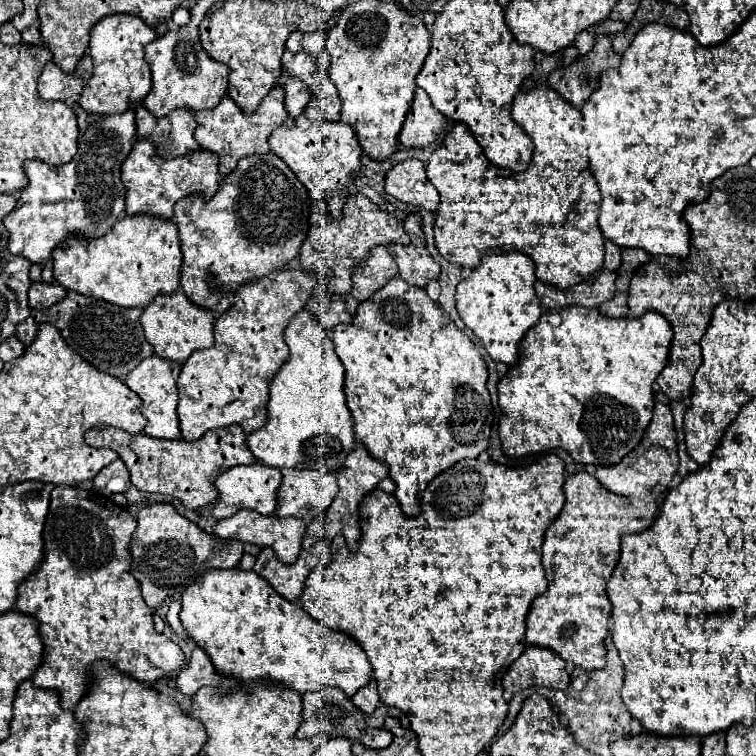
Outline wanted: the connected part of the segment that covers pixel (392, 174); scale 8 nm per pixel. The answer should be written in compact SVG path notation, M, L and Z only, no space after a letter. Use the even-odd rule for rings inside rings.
M419 159L397 163L385 177L385 191L401 203L417 205L433 213L439 205L439 193L427 181L425 163Z

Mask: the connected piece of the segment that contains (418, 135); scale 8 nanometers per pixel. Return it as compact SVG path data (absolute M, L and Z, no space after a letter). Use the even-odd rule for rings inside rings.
M417 89L413 105L399 133L399 141L403 147L427 147L445 131L445 127L447 119L433 109L427 93Z

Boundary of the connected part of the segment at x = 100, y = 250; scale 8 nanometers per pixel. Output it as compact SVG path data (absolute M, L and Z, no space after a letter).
M133 215L117 221L105 237L67 239L53 253L53 277L67 291L119 307L145 309L157 295L171 295L179 289L181 259L179 233L173 221Z

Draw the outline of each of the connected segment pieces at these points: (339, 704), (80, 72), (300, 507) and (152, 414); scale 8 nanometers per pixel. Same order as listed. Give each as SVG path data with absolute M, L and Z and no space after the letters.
M327 687L315 693L305 693L303 695L303 723L297 731L299 739L307 739L315 733L325 733L329 737L347 737L351 741L359 741L361 745L369 747L369 749L385 749L389 747L393 735L387 729L371 729L365 725L365 715L351 703L351 699L347 695L343 695L343 691L335 689L335 687Z
M87 53L81 59L75 73L63 73L59 67L45 67L39 79L39 95L43 99L67 101L69 97L81 95L91 73L93 73L93 63Z
M281 469L281 473L283 473L283 483L279 487L277 517L297 517L297 519L305 519L309 523L327 511L327 507L333 503L333 497L339 491L333 473L321 473L317 469L303 469L303 471Z
M151 355L147 359L143 359L143 363L139 363L125 379L125 385L139 395L141 405L139 405L139 413L147 419L147 425L143 427L143 433L155 439L181 439L181 431L179 431L179 417L177 417L177 377L181 373L181 365L161 359L157 355Z

